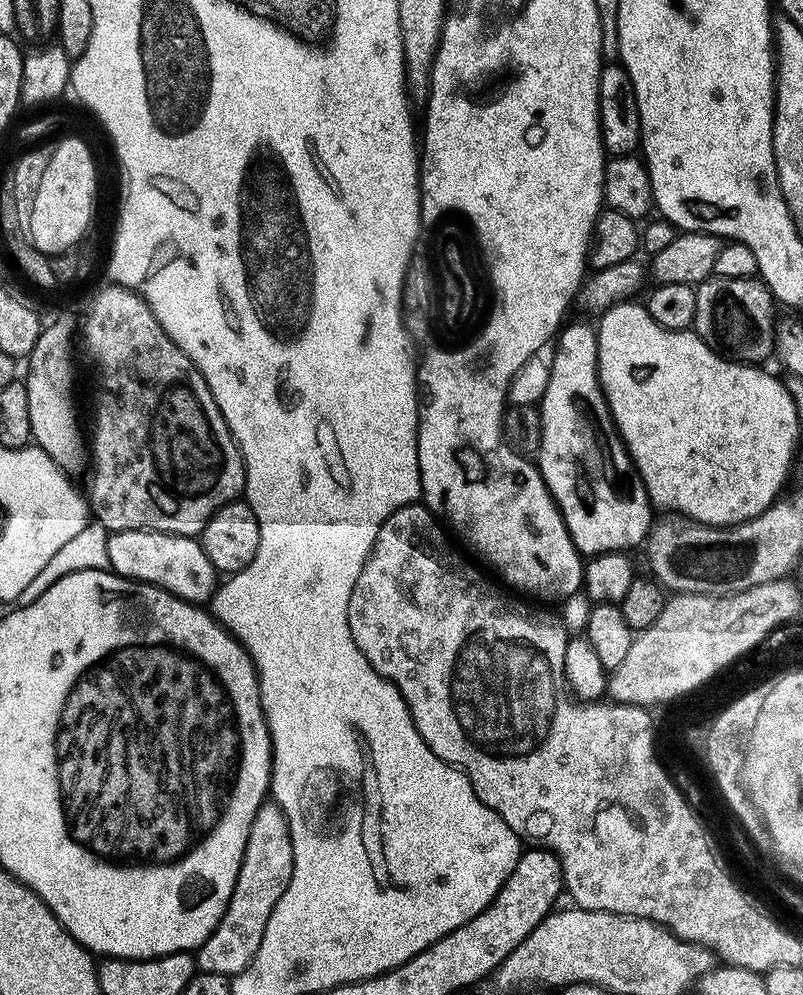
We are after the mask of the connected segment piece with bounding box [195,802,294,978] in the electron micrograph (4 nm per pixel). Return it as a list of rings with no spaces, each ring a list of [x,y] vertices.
[[[266,802],[258,810],[258,814],[254,814],[254,822],[250,826],[242,866],[238,870],[230,902],[210,938],[206,938],[206,942],[201,944],[195,953],[199,971],[231,978],[252,964],[254,954],[258,954],[258,946],[262,946],[266,922],[270,922],[270,914],[274,914],[278,898],[286,894],[286,886],[290,886],[293,874],[294,846],[290,842],[288,820],[279,804]]]

